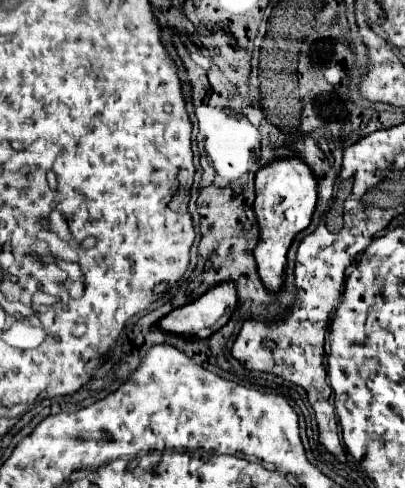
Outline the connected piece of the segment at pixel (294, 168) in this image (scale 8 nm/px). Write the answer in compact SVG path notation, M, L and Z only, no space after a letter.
M286 157L274 159L256 173L256 201L254 213L260 227L260 239L254 247L254 259L258 265L258 275L268 293L280 293L284 289L284 267L286 253L292 239L310 225L312 213L318 201L318 179L312 175L312 167L306 167L302 159Z

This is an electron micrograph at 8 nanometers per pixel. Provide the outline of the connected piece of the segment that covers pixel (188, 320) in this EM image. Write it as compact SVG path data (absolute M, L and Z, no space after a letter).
M232 281L218 283L196 301L174 309L158 325L166 331L174 331L186 337L206 339L228 323L236 305L236 285Z

